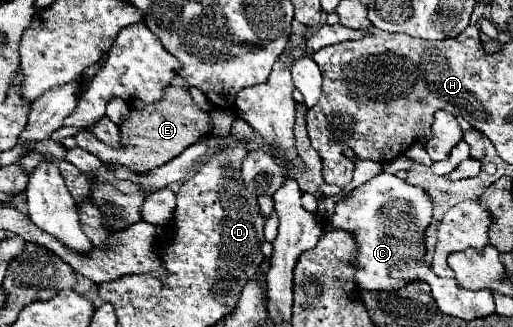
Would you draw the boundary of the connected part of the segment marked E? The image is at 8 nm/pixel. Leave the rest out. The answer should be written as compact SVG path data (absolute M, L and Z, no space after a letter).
M169 86L165 90L165 96L157 104L141 104L141 100L131 100L129 116L119 126L121 148L109 148L105 142L91 136L91 132L87 130L79 132L75 138L77 138L77 146L81 146L87 152L93 152L105 164L123 164L133 172L149 172L151 168L159 168L159 164L173 160L189 144L205 136L211 128L209 122L211 122L209 114L199 110L191 102L191 96L185 88Z

